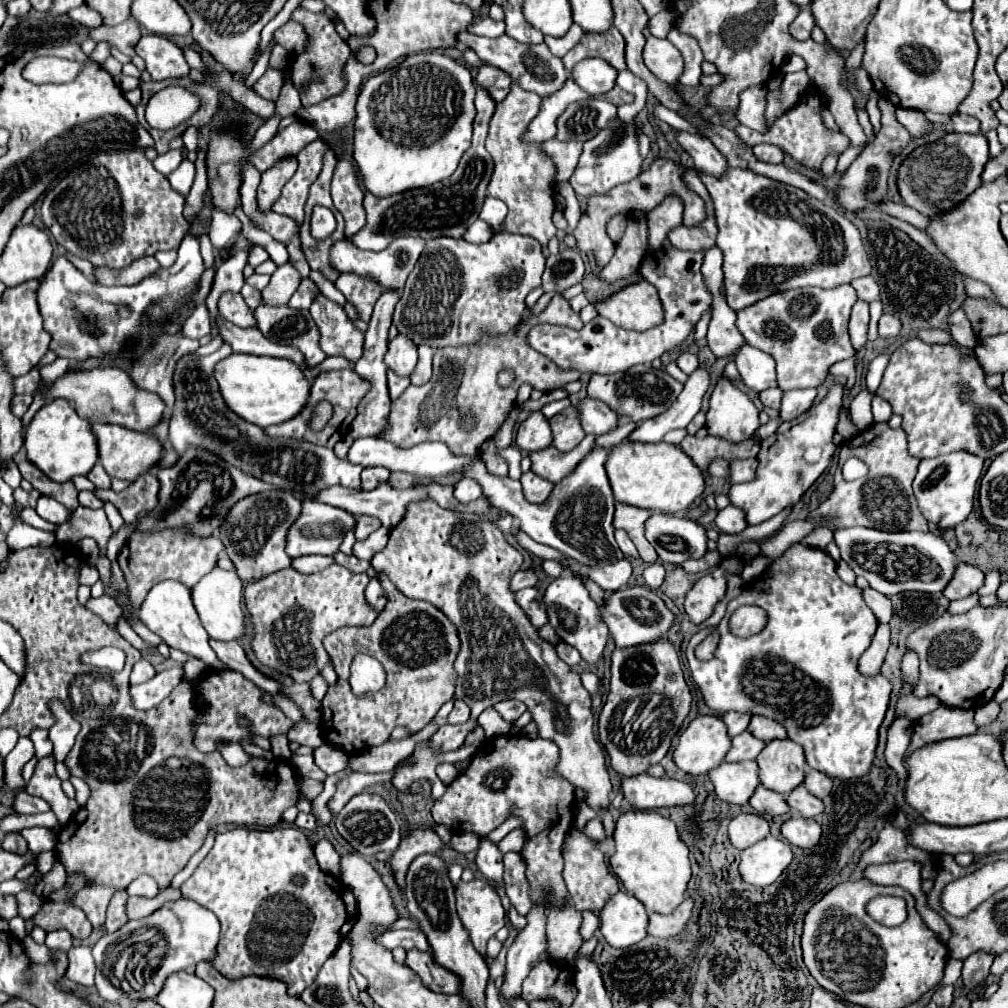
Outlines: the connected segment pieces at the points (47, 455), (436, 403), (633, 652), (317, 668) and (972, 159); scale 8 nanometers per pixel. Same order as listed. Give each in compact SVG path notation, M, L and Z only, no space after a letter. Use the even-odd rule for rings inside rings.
M54 399L34 415L24 437L24 447L28 451L28 459L56 483L90 473L98 461L98 443L92 433L92 423L80 419L66 399Z
M556 293L538 317L520 327L520 333L510 331L482 339L478 345L466 349L436 349L432 379L420 387L410 385L402 397L392 403L390 425L382 437L386 437L386 441L394 443L396 447L414 447L424 441L442 441L454 455L478 457L482 443L496 435L506 415L512 411L516 391L522 383L532 383L538 391L552 391L580 379L578 371L562 371L558 365L550 363L546 357L526 345L526 333L530 333L536 323L564 323L570 327L584 325L580 315L570 309L568 301ZM502 369L514 371L514 381L506 389L500 389L498 385L498 373Z
M668 637L630 649L616 647L610 671L610 691L598 717L598 739L608 751L614 771L632 777L646 773L650 765L664 759L672 737L690 713L692 693L684 681L680 657Z
M334 563L328 569L310 573L310 575L298 573L296 569L288 567L288 569L280 569L278 573L270 573L268 577L248 583L244 589L244 597L246 597L248 613L254 623L254 631L256 631L254 641L252 641L256 657L266 667L276 669L284 675L290 675L298 683L312 681L316 675L320 675L324 665L330 661L330 657L322 645L322 641L328 633L332 633L340 627L346 627L346 625L372 625L374 619L378 617L378 613L374 609L370 609L364 599L364 589L366 589L368 581L370 579L366 573L356 575L348 569L344 569L342 565Z
M946 133L944 137L914 149L898 169L898 193L904 205L926 217L938 217L982 185L982 169L988 163L988 141L982 133Z

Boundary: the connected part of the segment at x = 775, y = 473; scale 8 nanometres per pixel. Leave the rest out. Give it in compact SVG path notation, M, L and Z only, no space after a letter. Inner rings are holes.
M834 385L822 403L814 405L810 411L802 413L792 421L784 421L772 437L760 441L760 451L756 455L758 469L754 481L736 483L728 491L730 503L746 513L748 525L758 525L778 515L784 507L796 505L802 499L802 495L812 487L812 483L824 473L836 451L832 437L840 405L842 387Z

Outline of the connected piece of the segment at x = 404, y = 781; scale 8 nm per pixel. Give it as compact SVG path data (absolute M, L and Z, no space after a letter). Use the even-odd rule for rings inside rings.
M420 741L416 743L414 751L410 757L406 757L402 763L398 763L398 769L394 773L394 787L398 791L408 791L410 785L418 779L428 779L432 783L432 799L440 799L446 787L440 783L436 777L436 767L440 763L460 763L470 759L476 753L476 745L462 745L454 751L448 753L436 753L430 745L430 741Z

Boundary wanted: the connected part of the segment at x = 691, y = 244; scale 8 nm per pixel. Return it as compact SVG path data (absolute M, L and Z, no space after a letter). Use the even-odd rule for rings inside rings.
M708 215L708 219L698 227L676 227L668 233L668 241L676 249L688 249L688 251L708 251L716 243L716 221L714 215Z

